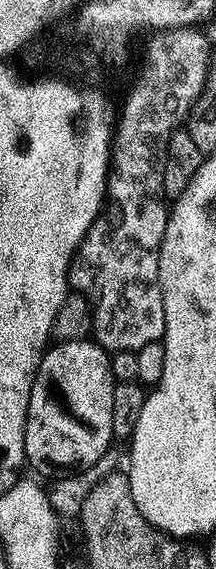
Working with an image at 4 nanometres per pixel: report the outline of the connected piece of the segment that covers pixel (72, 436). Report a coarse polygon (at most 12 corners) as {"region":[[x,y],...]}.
{"region":[[110,351],[37,362],[23,458],[49,480],[111,449]]}

